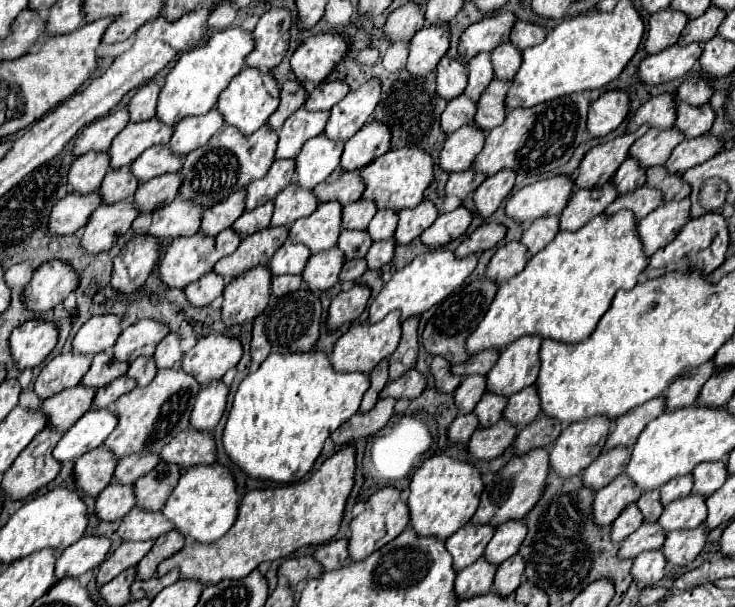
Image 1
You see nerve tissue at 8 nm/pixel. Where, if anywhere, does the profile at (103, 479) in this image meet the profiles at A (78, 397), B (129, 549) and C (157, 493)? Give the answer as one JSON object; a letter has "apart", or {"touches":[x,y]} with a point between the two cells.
{"A":"apart","B":"apart","C":"apart"}

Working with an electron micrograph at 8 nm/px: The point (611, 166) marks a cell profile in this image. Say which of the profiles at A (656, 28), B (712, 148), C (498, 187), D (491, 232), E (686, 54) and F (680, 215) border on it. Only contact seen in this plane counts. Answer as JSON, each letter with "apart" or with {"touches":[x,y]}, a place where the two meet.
{"A":"apart","B":"apart","C":"apart","D":"apart","E":"apart","F":"apart"}

